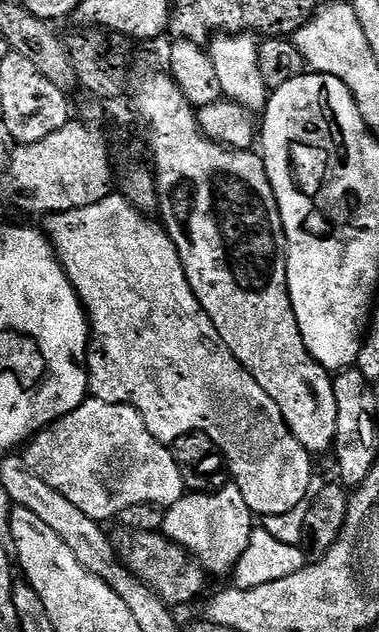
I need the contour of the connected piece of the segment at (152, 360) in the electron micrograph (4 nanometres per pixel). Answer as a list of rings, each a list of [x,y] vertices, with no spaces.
[[[112,194],[106,196],[97,206],[85,206],[85,210],[69,210],[68,212],[58,212],[52,216],[46,217],[42,221],[41,228],[48,240],[51,241],[51,249],[55,251],[55,259],[65,270],[73,290],[79,295],[79,301],[83,304],[83,310],[87,314],[89,325],[89,343],[87,346],[87,358],[85,367],[87,370],[87,386],[90,395],[101,402],[110,404],[130,404],[132,408],[137,409],[149,434],[159,440],[160,444],[170,446],[175,443],[177,438],[190,436],[192,434],[202,434],[209,437],[215,444],[216,449],[221,453],[222,459],[231,467],[230,479],[241,490],[241,498],[245,498],[245,506],[256,517],[280,516],[286,512],[294,513],[299,503],[306,501],[309,496],[307,487],[311,484],[311,460],[312,453],[297,442],[297,438],[289,430],[289,426],[284,422],[281,410],[261,386],[257,386],[257,378],[245,370],[245,366],[225,346],[225,342],[217,334],[209,314],[197,302],[189,282],[185,278],[185,270],[181,266],[181,258],[177,254],[177,246],[169,238],[166,228],[162,223],[151,221],[150,215],[144,214],[138,208],[132,206],[122,194]]]

